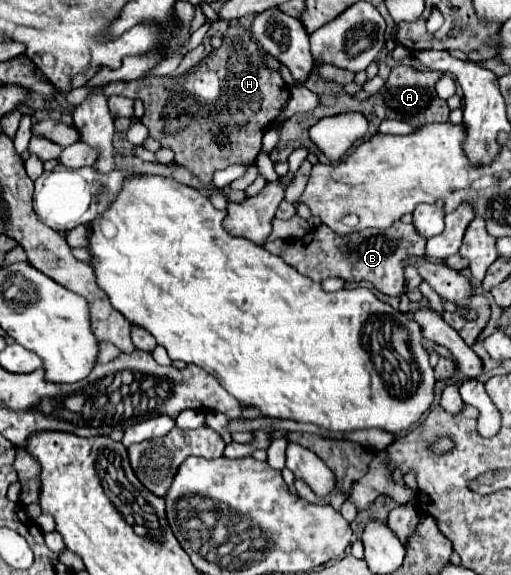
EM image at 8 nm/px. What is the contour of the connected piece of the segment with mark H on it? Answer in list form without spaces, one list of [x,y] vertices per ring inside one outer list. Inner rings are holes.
[[[230,24],[222,36],[222,46],[212,50],[212,54],[190,68],[180,80],[170,76],[150,76],[134,82],[114,82],[104,86],[102,91],[106,97],[122,95],[142,100],[146,114],[140,122],[148,128],[150,136],[160,140],[162,146],[172,148],[176,162],[204,182],[212,180],[214,170],[224,170],[232,164],[250,164],[250,160],[256,162],[264,130],[290,98],[290,88],[282,74],[264,66],[260,44],[250,30],[240,24]],[[208,72],[214,72],[220,84],[214,98],[204,98],[202,92],[196,92],[198,86],[194,86]]]

